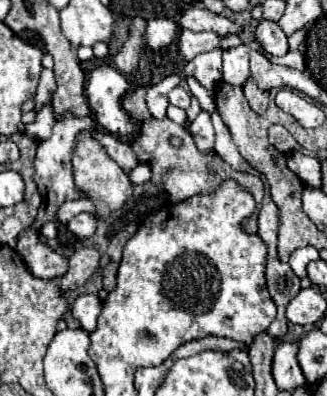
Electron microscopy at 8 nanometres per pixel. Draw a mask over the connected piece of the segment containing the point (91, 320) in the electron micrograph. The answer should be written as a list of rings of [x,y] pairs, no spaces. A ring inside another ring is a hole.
[[[79,295],[71,307],[73,317],[81,323],[85,331],[95,331],[97,329],[97,319],[101,313],[101,299],[99,295]]]

